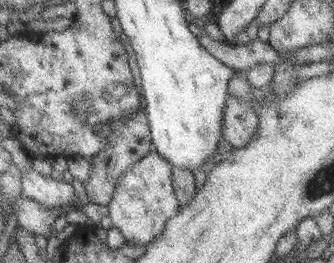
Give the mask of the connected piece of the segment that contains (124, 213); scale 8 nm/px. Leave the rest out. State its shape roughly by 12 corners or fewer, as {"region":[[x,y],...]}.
{"region":[[155,150],[120,175],[109,217],[148,245],[181,204]]}

